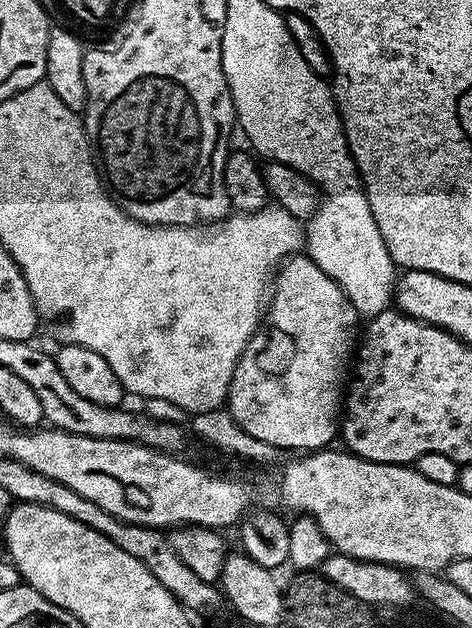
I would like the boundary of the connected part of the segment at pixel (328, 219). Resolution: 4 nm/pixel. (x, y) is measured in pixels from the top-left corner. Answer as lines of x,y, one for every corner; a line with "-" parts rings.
326,186
316,213
309,217
304,228
306,255
322,266
350,298
357,317
371,318
382,314
396,295
398,269
382,242
378,222
370,211
370,202
356,190
344,186

